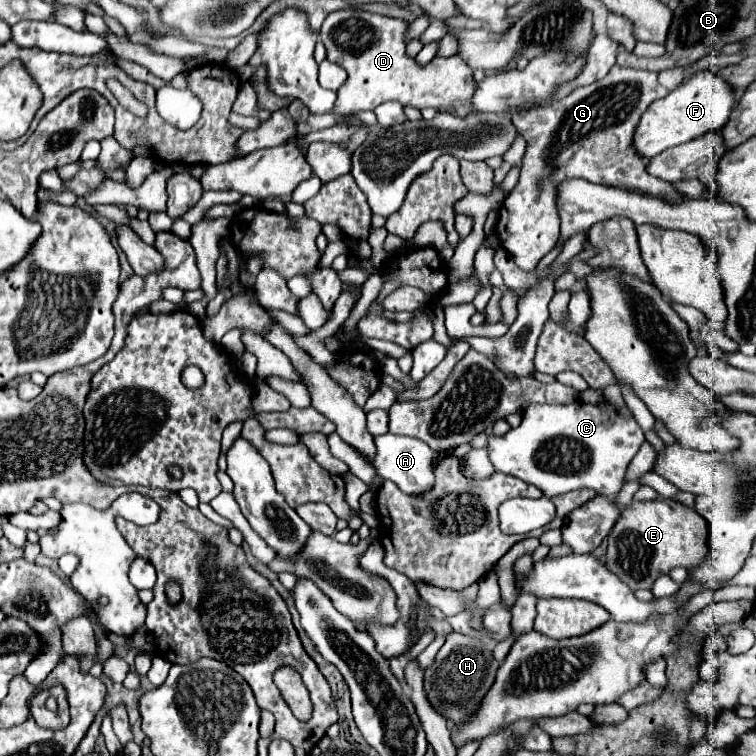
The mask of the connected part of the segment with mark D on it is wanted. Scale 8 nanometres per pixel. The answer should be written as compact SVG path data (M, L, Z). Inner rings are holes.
M359 8L337 10L331 12L321 26L321 40L327 48L327 58L339 66L343 66L349 74L343 88L337 92L335 114L315 116L311 114L305 122L297 124L297 134L309 134L315 130L323 130L335 124L339 114L353 114L359 110L375 110L379 104L387 100L401 102L403 106L413 108L435 108L439 112L455 114L459 118L467 118L467 114L477 112L471 106L471 98L477 82L473 80L473 70L459 56L439 58L435 66L419 66L413 58L407 56L405 34L409 24L403 20L387 18L381 14L371 14Z

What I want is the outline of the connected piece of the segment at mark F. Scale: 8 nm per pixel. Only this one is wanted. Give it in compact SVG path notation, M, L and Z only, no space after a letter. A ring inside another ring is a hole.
M709 70L697 72L687 82L677 86L665 98L655 100L645 110L645 114L641 116L641 122L635 130L633 148L641 158L653 158L653 156L661 154L663 150L691 142L705 132L721 130L725 126L725 122L729 120L729 112L731 112L733 104L735 104L733 90L721 76L717 76L715 72L709 72Z

